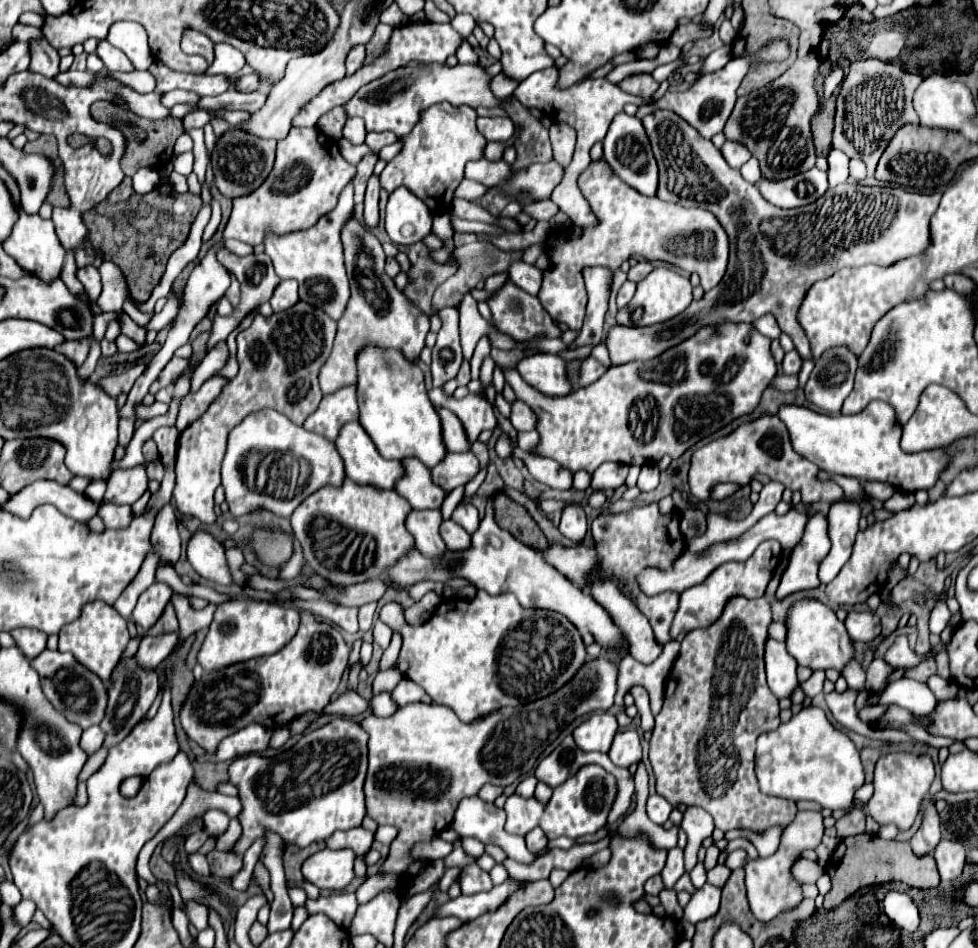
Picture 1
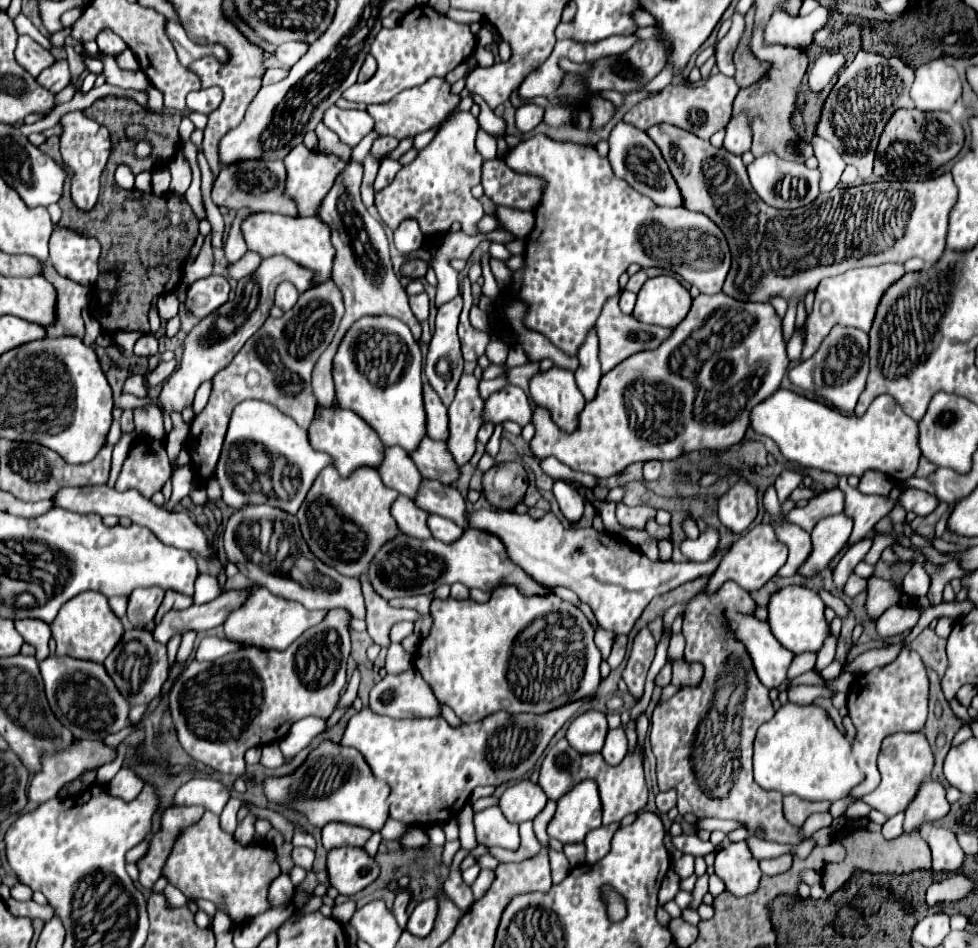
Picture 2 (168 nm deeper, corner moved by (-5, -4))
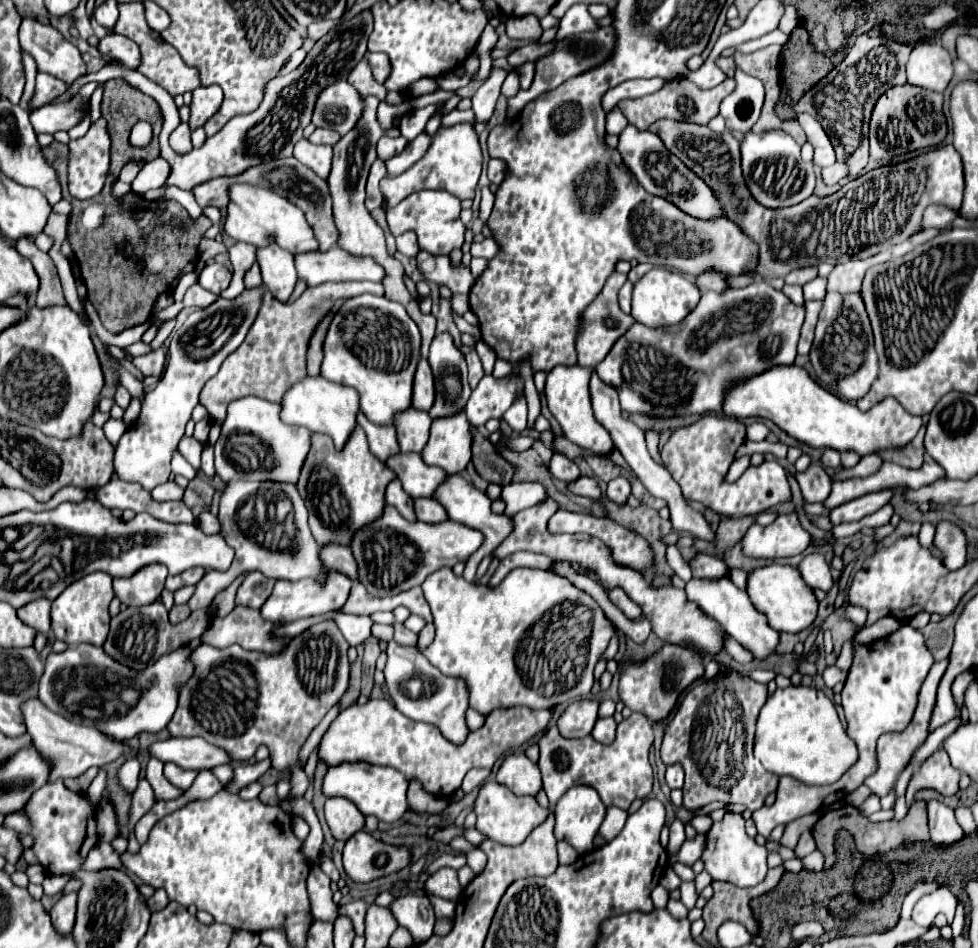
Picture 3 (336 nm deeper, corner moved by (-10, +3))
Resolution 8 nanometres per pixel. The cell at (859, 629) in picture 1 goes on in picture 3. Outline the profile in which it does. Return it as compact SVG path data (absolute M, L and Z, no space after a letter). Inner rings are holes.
M813 552L813 554L807 554L799 566L797 566L801 578L811 586L811 588L821 588L821 590L829 590L833 586L833 578L831 578L831 570L829 570L829 564L825 562L823 554L819 552Z

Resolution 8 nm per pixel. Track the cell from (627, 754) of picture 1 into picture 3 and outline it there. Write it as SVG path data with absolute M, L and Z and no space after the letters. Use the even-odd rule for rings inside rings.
M597 718L591 736L593 736L597 742L609 744L609 740L613 740L613 736L615 736L615 728L617 728L617 722L615 722L613 718Z

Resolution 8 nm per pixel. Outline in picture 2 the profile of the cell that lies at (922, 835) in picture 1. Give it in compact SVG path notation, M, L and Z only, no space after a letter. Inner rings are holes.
M928 781L928 783L924 783L924 787L920 787L916 799L912 801L912 805L906 811L904 831L906 833L920 831L926 823L946 817L948 809L950 809L950 805L946 801L944 787L936 781Z

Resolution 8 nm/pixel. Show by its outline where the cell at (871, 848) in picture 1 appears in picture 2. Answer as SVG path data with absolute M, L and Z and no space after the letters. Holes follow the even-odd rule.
M854 829L852 833L848 831L842 837L842 843L846 845L846 859L842 863L828 863L822 875L822 885L826 889L826 895L830 897L832 893L836 893L844 883L848 883L852 879L852 875L856 871L868 871L868 873L912 873L912 871L922 871L922 869L932 869L932 855L930 855L930 847L928 843L922 839L920 833L904 833L898 839L886 841L882 837L882 833L872 833L868 829Z

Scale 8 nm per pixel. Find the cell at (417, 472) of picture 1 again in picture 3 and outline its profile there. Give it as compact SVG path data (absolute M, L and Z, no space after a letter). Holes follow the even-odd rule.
M357 412L357 422L365 430L365 434L367 434L369 450L379 460L385 462L389 456L399 452L399 448L397 448L397 436L393 432L393 426L379 426L379 424L371 422L363 412Z

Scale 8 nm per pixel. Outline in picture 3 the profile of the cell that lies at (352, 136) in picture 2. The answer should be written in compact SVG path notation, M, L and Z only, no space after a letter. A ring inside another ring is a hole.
M341 78L319 92L311 122L317 128L331 128L339 134L345 134L349 128L353 128L357 116L361 116L359 92Z

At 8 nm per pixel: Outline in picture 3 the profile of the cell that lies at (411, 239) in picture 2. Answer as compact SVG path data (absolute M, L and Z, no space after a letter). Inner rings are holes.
M405 232L401 236L395 238L397 242L397 250L409 258L415 258L419 254L419 244L417 244L417 236L413 236L413 232Z

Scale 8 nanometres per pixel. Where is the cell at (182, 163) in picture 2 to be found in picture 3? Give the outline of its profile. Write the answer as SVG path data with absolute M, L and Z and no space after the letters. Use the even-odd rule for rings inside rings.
M181 122L169 136L169 144L173 150L177 152L189 152L191 146L191 132L189 132L189 126L185 122Z

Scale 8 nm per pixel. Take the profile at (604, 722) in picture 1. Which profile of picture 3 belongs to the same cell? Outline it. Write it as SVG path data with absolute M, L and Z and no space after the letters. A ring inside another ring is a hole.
M587 698L575 700L557 718L557 728L563 738L581 738L591 734L595 720L597 720L597 702Z

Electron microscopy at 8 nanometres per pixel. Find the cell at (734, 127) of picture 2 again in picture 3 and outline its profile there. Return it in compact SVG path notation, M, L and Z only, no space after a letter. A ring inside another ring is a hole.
M737 68L735 90L721 102L719 114L725 118L729 130L747 132L757 122L763 104L763 84Z

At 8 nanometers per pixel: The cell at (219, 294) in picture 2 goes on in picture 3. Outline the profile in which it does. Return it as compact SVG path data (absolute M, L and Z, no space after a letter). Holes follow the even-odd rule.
M209 264L199 276L199 284L213 294L221 294L229 286L229 282L231 282L231 270L223 264Z

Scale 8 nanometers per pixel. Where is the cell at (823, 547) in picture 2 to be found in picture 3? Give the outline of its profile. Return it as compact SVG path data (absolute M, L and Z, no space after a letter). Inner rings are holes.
M879 490L879 492L869 492L865 496L859 496L847 504L841 504L837 508L831 510L831 522L833 524L841 524L841 522L853 522L853 520L861 520L863 516L869 516L873 512L877 512L881 506L889 504L889 500L893 498L893 490Z

